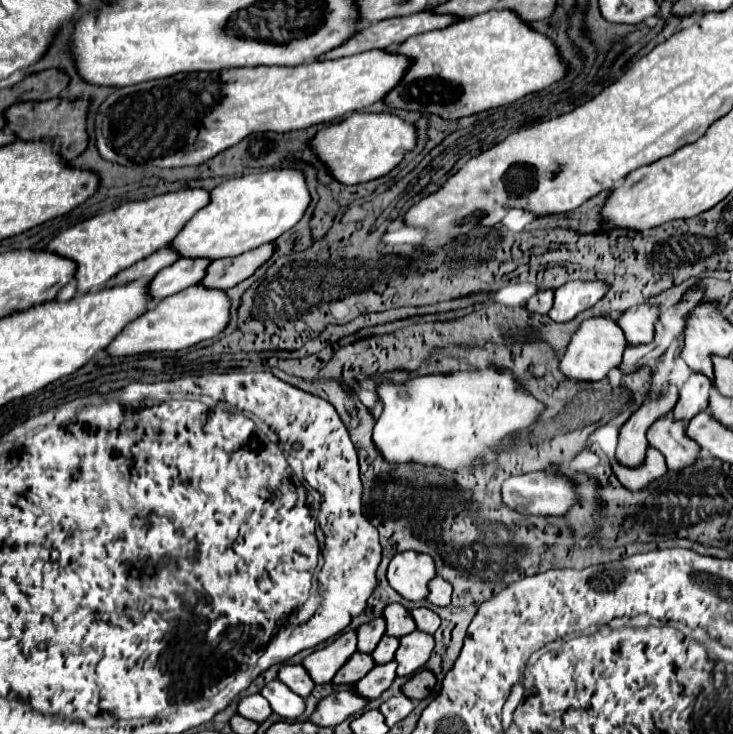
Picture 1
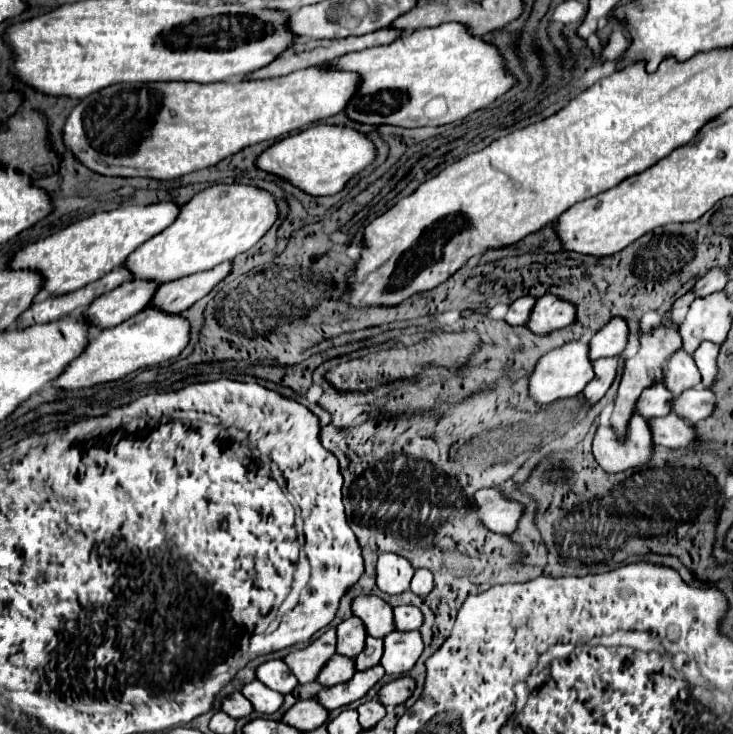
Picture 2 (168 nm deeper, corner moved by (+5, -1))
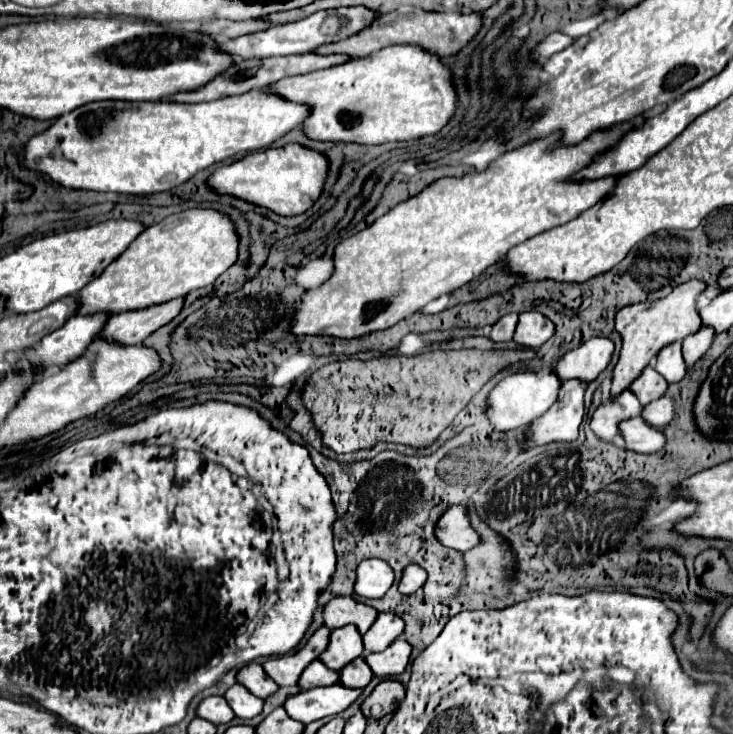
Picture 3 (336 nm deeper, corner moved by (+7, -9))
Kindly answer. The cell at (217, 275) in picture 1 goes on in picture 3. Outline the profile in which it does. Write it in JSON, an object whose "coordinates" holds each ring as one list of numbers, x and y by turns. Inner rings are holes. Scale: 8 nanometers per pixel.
{"coordinates":[[176,297,172,301,152,305,146,309,124,311,108,319,108,325,102,337,114,337,120,343,142,343,156,329,170,323,184,307,184,297]]}

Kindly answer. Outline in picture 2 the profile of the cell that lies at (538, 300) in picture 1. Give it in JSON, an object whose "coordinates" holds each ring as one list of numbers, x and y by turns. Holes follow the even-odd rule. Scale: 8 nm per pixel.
{"coordinates":[[520,297,520,299,516,299,510,305,504,321,510,323,510,325,524,325,526,319,528,319,528,315,530,315,532,305,534,305,534,297]]}

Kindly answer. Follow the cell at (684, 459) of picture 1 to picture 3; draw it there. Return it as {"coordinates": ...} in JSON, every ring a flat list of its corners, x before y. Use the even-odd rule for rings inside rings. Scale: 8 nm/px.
{"coordinates":[[652,365,630,385,630,391,638,397,638,401,642,403,642,407,646,407,648,403,660,399,668,389,668,383,664,381,664,377,660,377]]}

